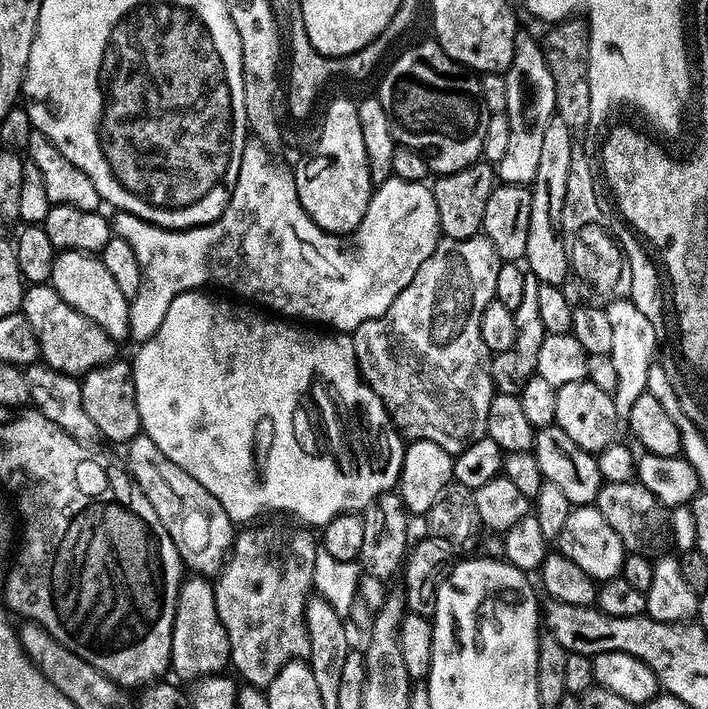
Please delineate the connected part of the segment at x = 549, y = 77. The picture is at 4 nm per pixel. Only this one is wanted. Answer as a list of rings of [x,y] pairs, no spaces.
[[[524,30],[517,31],[514,38],[514,58],[510,62],[508,71],[502,76],[506,86],[505,113],[510,126],[510,139],[506,145],[506,154],[502,154],[499,164],[494,171],[501,184],[531,185],[534,174],[538,172],[538,161],[542,151],[542,137],[546,126],[556,114],[556,95],[554,94],[554,74],[550,74],[550,66],[544,57],[544,50],[539,39],[536,40],[530,33]]]

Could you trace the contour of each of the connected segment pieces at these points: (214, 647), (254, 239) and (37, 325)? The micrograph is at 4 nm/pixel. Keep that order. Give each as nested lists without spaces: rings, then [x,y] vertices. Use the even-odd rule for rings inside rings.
[[[192,574],[180,585],[174,634],[172,635],[171,671],[181,676],[181,681],[195,682],[201,676],[214,676],[223,673],[230,664],[230,642],[226,630],[218,618],[216,589],[207,576]]]
[[[255,138],[249,139],[242,150],[242,166],[238,170],[238,182],[234,182],[234,190],[230,194],[230,202],[226,206],[226,210],[213,224],[203,224],[197,228],[159,228],[158,225],[146,222],[129,212],[116,212],[111,217],[112,235],[130,242],[130,250],[134,250],[134,258],[138,258],[138,266],[140,267],[138,294],[131,297],[128,305],[130,310],[130,330],[128,335],[133,341],[136,339],[136,342],[143,342],[153,336],[158,330],[158,326],[162,326],[162,318],[166,318],[166,310],[170,310],[170,302],[174,302],[174,298],[178,294],[207,289],[209,287],[207,284],[217,284],[220,288],[229,288],[230,291],[237,292],[240,295],[237,297],[243,298],[248,302],[255,302],[260,306],[267,306],[273,313],[279,314],[281,317],[299,318],[301,321],[311,322],[316,326],[327,326],[329,329],[351,334],[356,331],[356,328],[362,322],[373,320],[382,314],[386,314],[386,310],[390,310],[394,298],[398,298],[398,294],[402,294],[402,290],[406,286],[410,286],[414,274],[418,274],[418,266],[422,266],[422,262],[426,262],[426,258],[430,258],[430,254],[434,254],[436,243],[442,239],[442,233],[440,231],[440,223],[438,222],[438,206],[434,206],[434,194],[427,183],[406,182],[402,178],[391,175],[387,180],[375,185],[370,202],[366,206],[366,214],[354,231],[347,234],[323,232],[308,217],[306,210],[302,210],[302,206],[298,202],[295,175],[289,169],[287,172],[282,165],[276,164],[276,160],[272,156],[275,155],[265,144],[260,143]]]
[[[51,283],[33,284],[25,287],[24,302],[22,305],[24,317],[34,326],[38,346],[40,347],[40,360],[62,374],[82,378],[90,370],[101,368],[103,364],[117,359],[117,341],[102,330],[102,326],[94,326],[90,318],[78,314],[74,306],[67,304],[58,293],[52,289]]]

